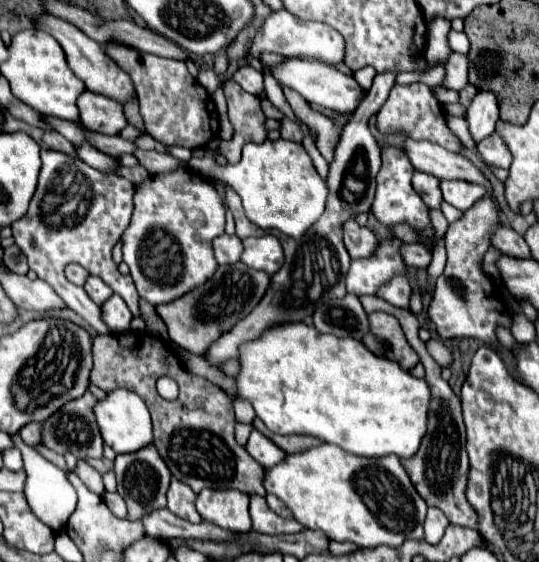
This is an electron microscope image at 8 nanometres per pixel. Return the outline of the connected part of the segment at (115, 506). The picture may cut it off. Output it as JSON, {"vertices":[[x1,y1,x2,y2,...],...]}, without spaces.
{"vertices":[[106,493,106,495,104,495,104,501,106,501,108,509,110,509,116,517,120,517,120,519,126,517,126,503,124,503,124,499,122,499,118,493]]}

